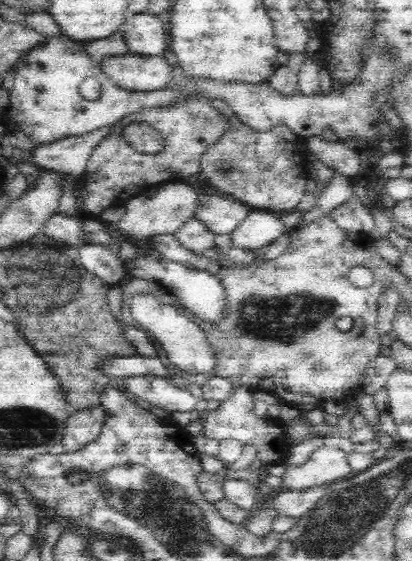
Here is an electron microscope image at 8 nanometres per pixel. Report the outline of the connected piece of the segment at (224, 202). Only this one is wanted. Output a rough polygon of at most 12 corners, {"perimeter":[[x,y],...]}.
{"perimeter":[[213,192],[194,217],[213,234],[231,234],[249,206]]}

